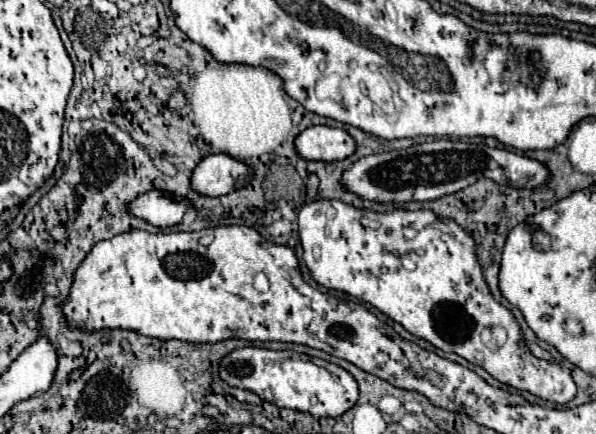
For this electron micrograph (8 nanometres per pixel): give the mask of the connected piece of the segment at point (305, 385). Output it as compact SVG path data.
M244 347L228 353L220 361L220 377L232 385L254 391L260 399L278 407L310 413L314 417L342 417L358 401L360 389L356 379L342 367L328 363L316 365L312 361L292 359L288 351L272 351L262 347Z

